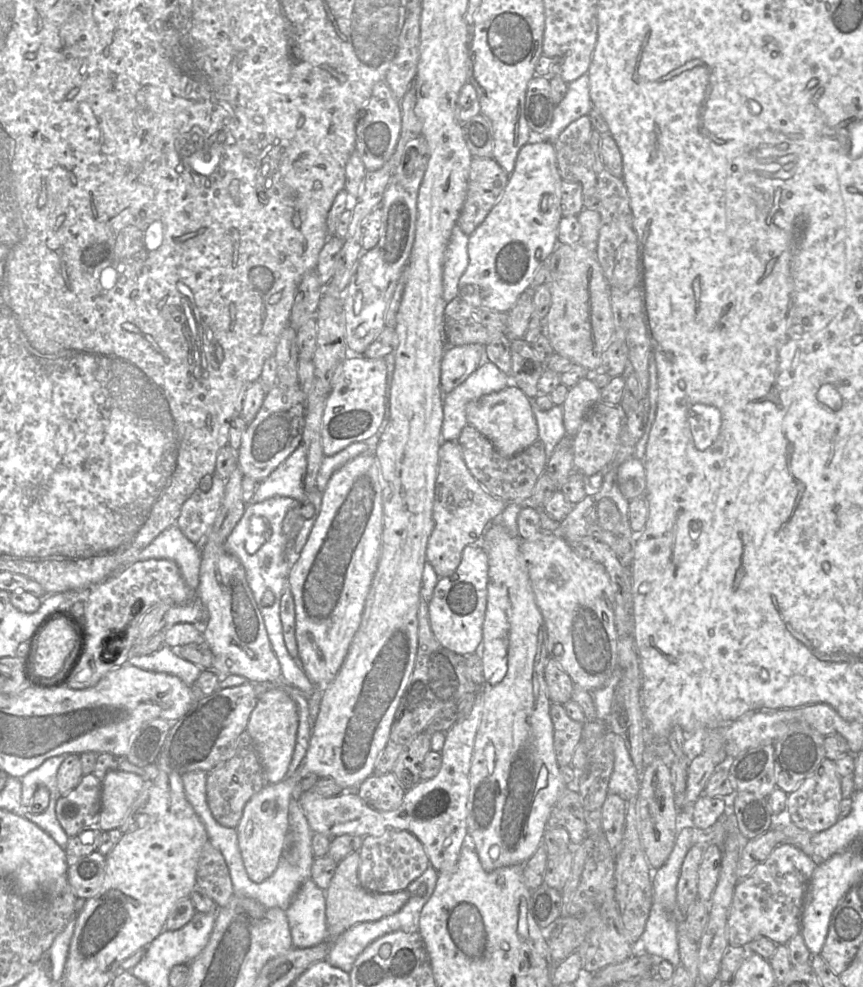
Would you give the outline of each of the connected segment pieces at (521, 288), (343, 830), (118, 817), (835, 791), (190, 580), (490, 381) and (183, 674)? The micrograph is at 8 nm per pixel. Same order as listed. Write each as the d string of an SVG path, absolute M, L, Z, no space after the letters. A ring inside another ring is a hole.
M533 138L526 145L524 145L517 156L516 165L514 171L511 173L509 177L509 181L507 186L498 201L498 203L492 208L491 212L488 214L483 223L474 231L472 235L469 237L469 245L468 245L468 254L469 254L469 264L461 276L459 280L459 295L470 305L474 307L480 308L488 308L497 312L507 312L515 306L520 296L531 287L535 275L540 268L542 262L548 260L551 254L554 252L556 247L558 246L558 227L563 217L561 213L561 182L562 178L558 170L557 159L556 159L556 151L554 147L554 142L550 142L543 138ZM545 193L551 194L554 197L554 204L551 209L547 212L542 212L540 204L542 201L542 197ZM481 290L486 290L487 297L482 298Z
M478 653L465 656L467 677L482 687L476 693L469 716L456 723L445 733L441 753L442 765L438 774L429 780L420 781L407 790L401 806L393 811L378 811L365 803L355 790L325 798L313 791L302 792L299 804L314 834L329 838L343 834L355 836L380 836L388 830L405 830L415 835L423 844L430 865L439 873L453 871L461 849L470 845L472 839L467 828L467 804L470 791L469 774L474 753L474 744L483 711L483 667Z
M113 770L105 776L99 819L102 831L119 828L123 824L143 785L143 778L131 772Z
M824 758L818 768L788 794L785 818L802 830L812 834L819 833L839 820L841 800L841 776L837 771L835 761Z
M175 524L161 532L137 555L137 561L167 559L175 562L186 585L197 590L200 580L201 547L191 542Z
M484 360L470 376L449 394L444 394L442 441L457 441L463 428L468 425L466 416L467 405L480 397L498 392L511 384L510 377L502 372L494 363Z
M165 645L150 655L130 656L126 663L143 670L174 675L187 686L192 686L203 669L183 659L178 654L178 648Z

